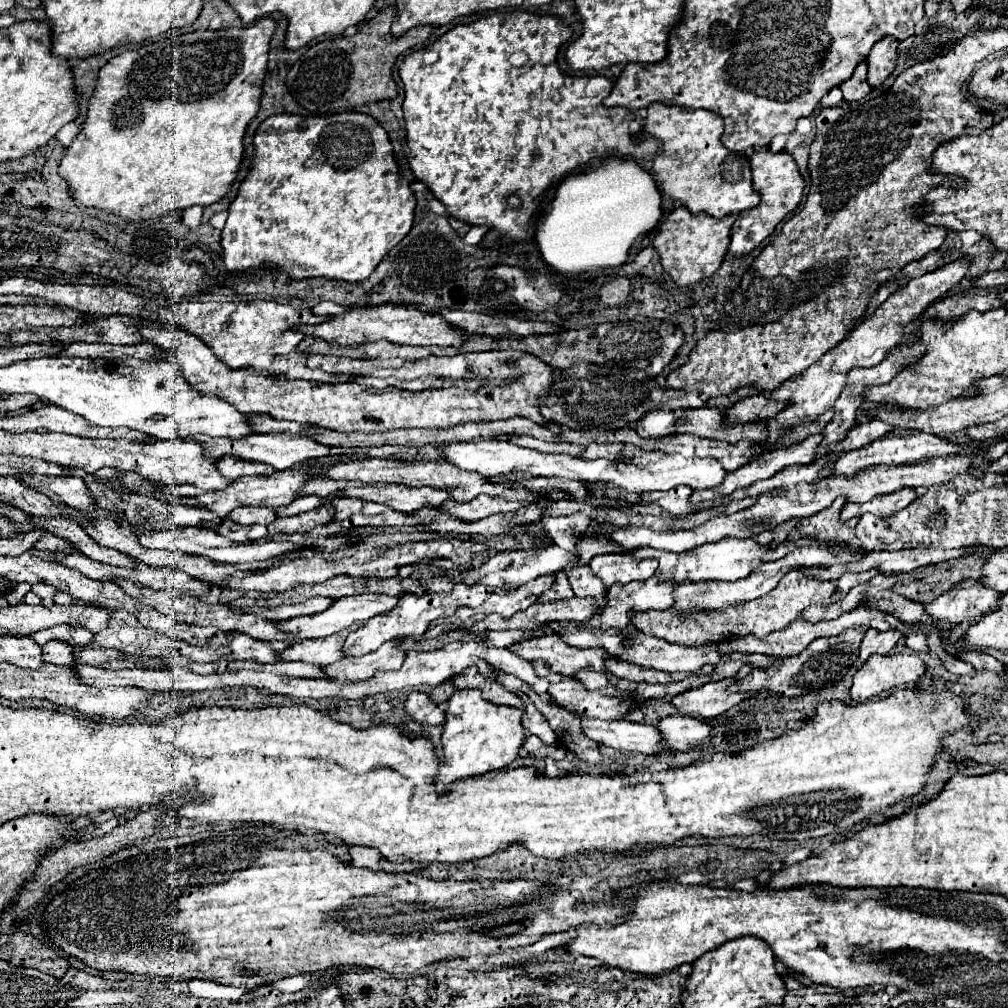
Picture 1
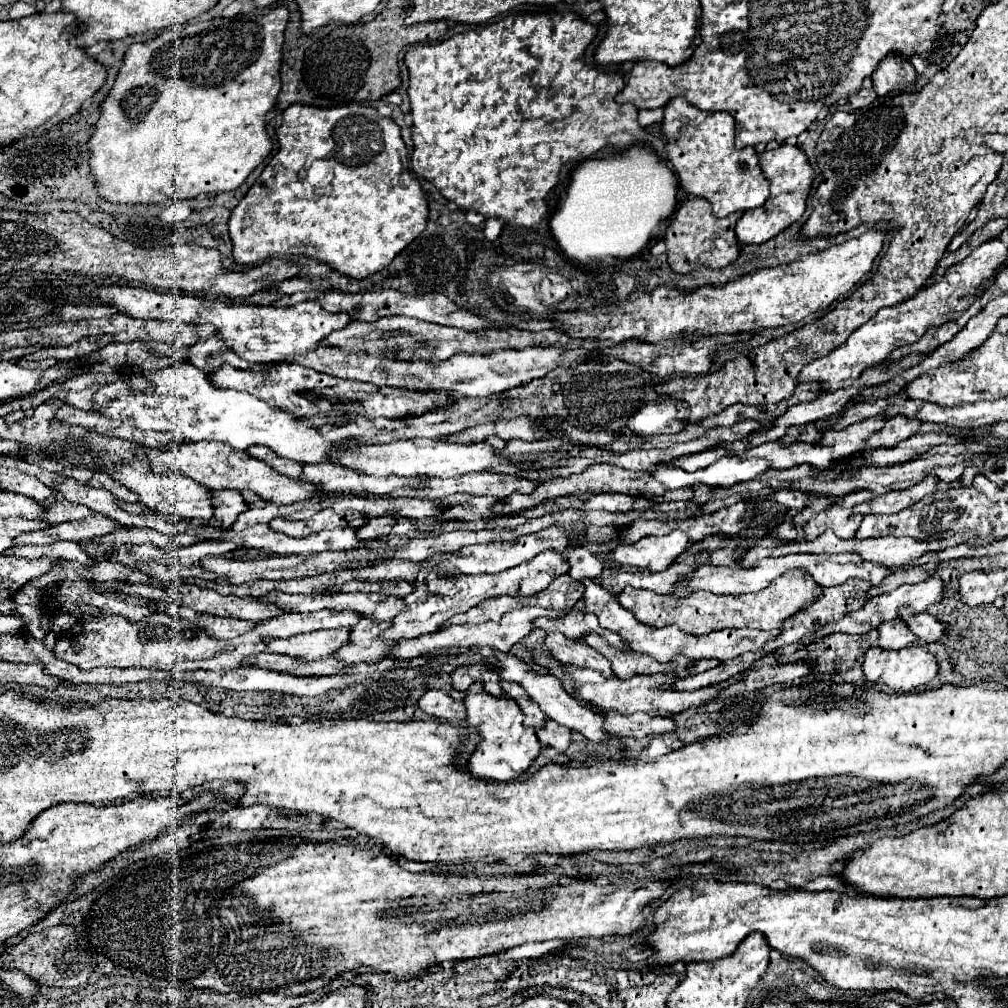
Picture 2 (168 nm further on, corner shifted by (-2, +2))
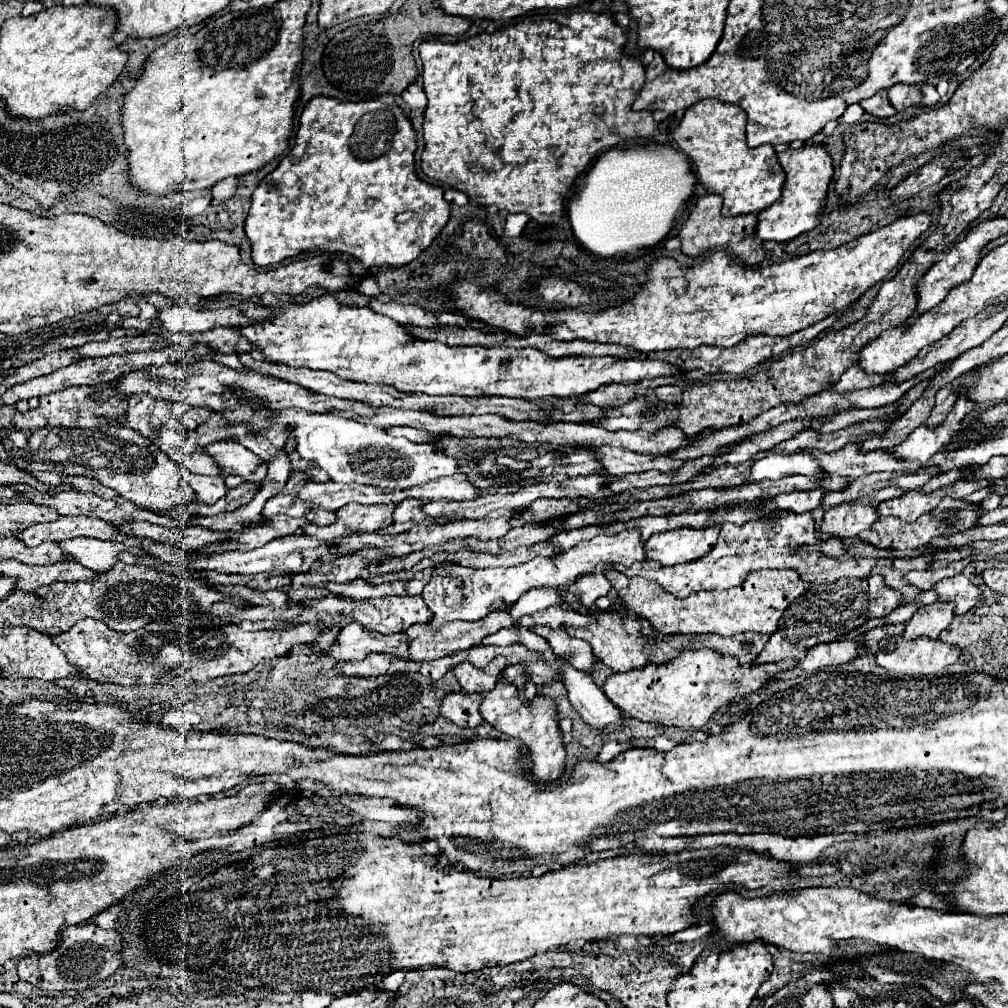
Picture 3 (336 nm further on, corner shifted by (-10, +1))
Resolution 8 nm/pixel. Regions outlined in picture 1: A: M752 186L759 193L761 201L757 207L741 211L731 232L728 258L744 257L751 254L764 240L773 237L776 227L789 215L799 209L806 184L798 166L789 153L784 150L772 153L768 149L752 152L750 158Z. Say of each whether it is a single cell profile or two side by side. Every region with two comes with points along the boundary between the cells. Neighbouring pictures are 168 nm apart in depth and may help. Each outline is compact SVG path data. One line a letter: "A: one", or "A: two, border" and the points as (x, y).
A: one

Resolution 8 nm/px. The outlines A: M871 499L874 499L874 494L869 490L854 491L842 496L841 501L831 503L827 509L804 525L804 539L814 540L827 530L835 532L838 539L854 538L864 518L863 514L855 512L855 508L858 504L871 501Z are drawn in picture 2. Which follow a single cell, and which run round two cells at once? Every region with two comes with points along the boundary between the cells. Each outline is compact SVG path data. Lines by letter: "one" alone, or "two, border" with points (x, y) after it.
A: one

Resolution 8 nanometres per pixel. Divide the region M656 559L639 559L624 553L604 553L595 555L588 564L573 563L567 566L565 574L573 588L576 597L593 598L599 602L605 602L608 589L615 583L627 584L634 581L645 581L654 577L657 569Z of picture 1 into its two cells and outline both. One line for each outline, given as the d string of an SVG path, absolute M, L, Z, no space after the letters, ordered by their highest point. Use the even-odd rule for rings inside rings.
M624 553L595 555L588 563L592 574L602 580L607 590L615 583L627 584L654 577L657 566L656 559L639 559Z
M573 563L567 566L565 574L576 597L593 598L596 601L605 602L608 590L602 580L592 574L588 564Z

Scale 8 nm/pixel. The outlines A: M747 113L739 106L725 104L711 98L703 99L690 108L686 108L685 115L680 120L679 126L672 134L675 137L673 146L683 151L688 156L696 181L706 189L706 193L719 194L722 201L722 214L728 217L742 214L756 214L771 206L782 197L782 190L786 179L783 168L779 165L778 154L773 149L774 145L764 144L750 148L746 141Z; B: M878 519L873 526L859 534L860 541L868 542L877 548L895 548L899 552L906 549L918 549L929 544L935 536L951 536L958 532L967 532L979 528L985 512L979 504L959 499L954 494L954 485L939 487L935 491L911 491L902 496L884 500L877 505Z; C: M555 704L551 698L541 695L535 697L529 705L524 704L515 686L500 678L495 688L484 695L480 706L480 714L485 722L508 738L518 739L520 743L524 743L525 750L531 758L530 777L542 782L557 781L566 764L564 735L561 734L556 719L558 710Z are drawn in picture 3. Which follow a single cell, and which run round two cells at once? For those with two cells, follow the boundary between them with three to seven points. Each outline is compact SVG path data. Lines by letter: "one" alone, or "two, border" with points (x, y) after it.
A: one
B: two, border (955, 495), (945, 496), (933, 509), (914, 521), (902, 521), (893, 515), (878, 517)
C: one

